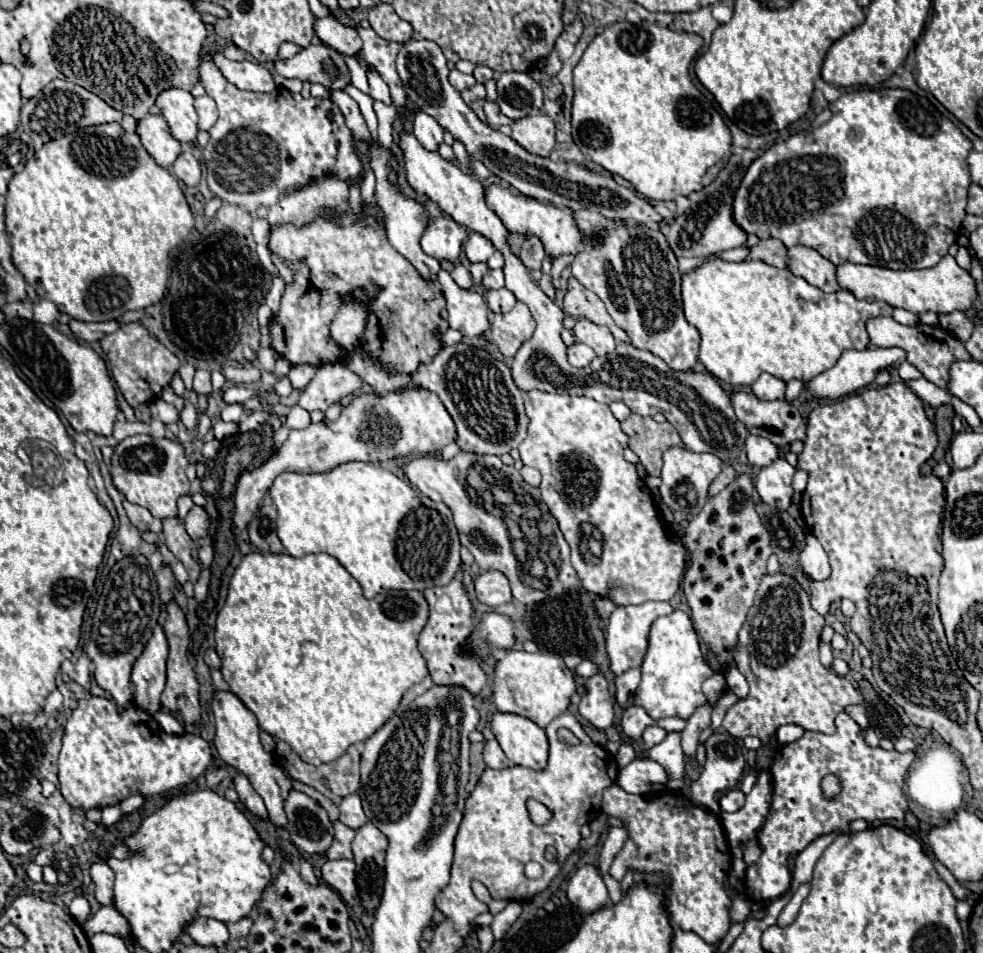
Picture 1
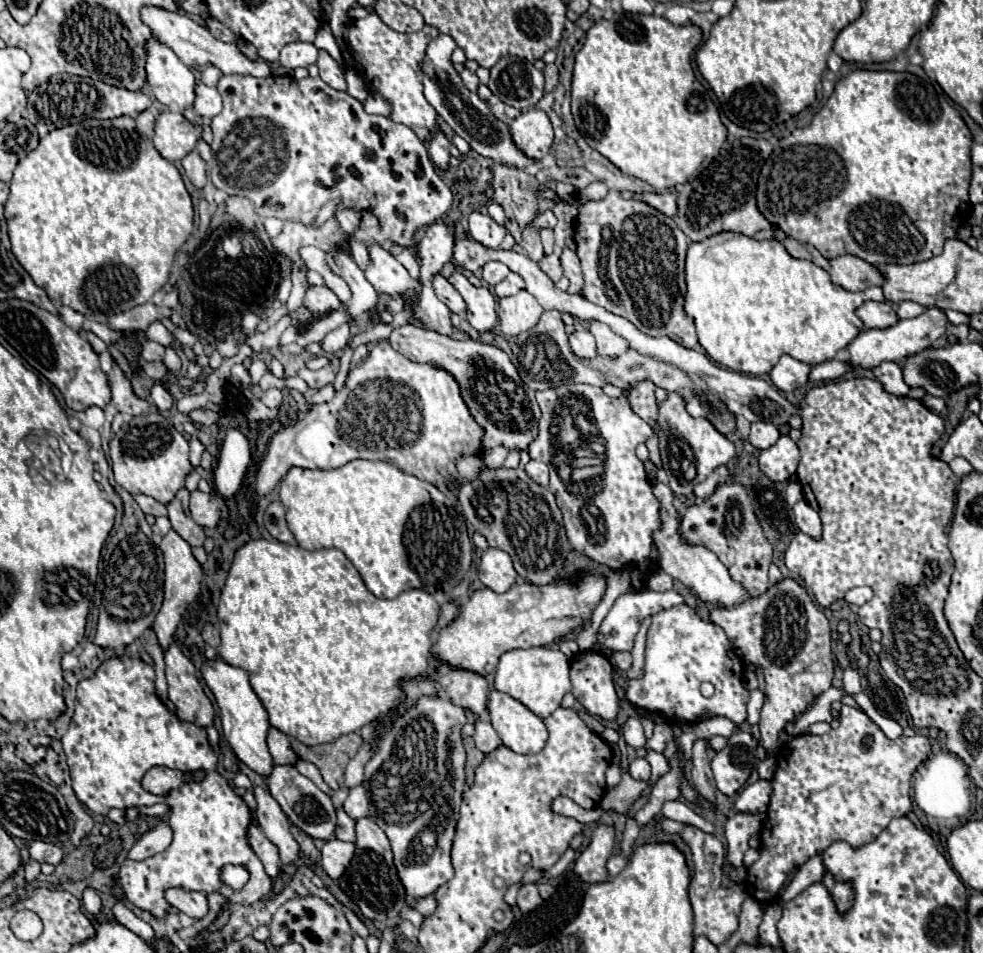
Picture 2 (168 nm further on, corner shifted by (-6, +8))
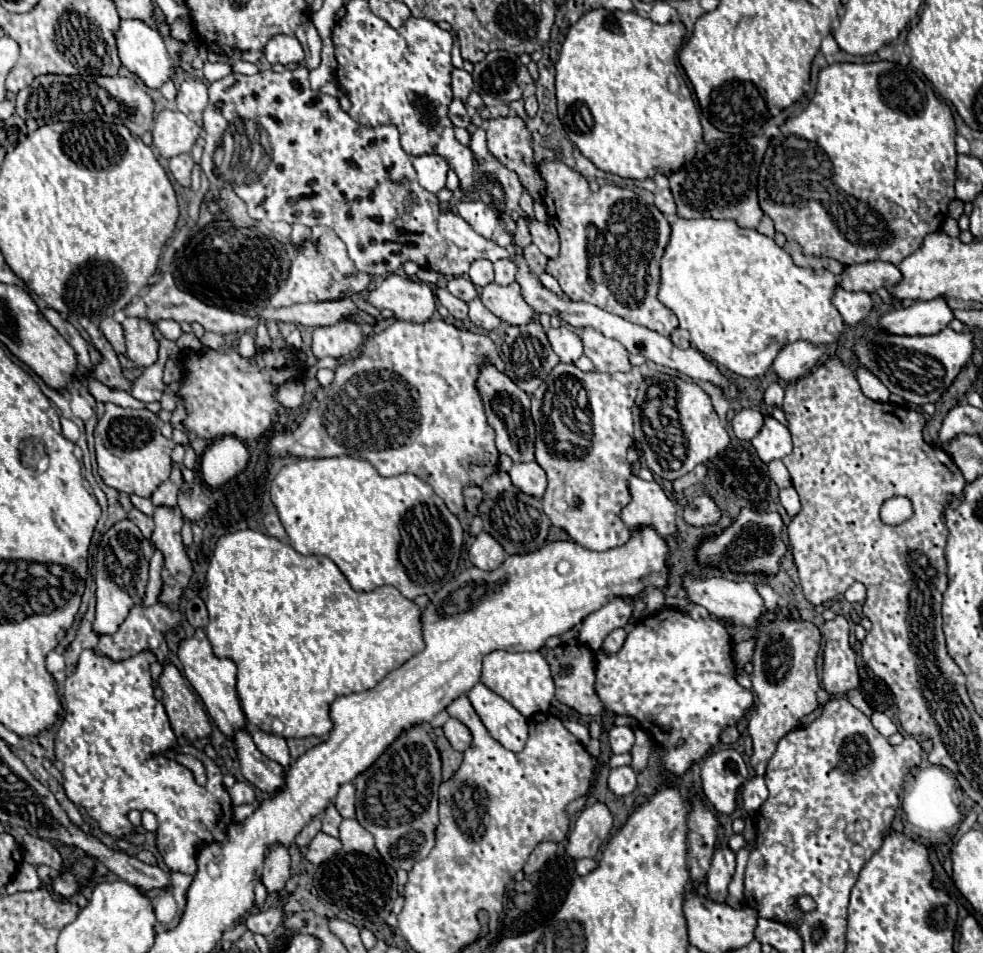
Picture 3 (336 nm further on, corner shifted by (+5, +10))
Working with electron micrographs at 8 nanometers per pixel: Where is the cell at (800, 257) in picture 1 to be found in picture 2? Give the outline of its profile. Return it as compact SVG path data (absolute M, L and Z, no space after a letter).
M839 256L831 260L831 280L849 292L861 292L873 284L881 286L885 276L879 266L869 264L857 256Z

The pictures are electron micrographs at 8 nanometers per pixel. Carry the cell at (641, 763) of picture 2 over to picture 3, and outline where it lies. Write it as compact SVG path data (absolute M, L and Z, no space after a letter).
M620 766L614 768L610 772L608 778L608 788L616 794L616 796L626 796L636 788L636 772L632 770L632 766Z

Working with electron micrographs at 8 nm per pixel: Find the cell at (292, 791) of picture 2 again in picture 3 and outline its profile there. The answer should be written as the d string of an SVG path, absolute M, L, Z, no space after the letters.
M238 732L238 736L234 738L234 746L240 756L242 774L252 786L270 796L286 788L286 768L260 754L260 750L252 742L250 732Z

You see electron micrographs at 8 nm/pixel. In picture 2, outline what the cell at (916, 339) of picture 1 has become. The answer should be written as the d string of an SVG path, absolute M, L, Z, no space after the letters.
M867 300L863 302L855 314L861 318L865 328L889 328L889 324L897 322L897 314L891 302L873 302Z

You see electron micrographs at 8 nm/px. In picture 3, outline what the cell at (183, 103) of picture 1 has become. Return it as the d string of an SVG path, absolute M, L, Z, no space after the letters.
M122 20L116 32L116 42L118 42L118 54L122 66L126 66L132 74L136 74L148 88L158 90L164 82L176 78L176 64L168 54L162 36L154 28L146 26L140 20Z

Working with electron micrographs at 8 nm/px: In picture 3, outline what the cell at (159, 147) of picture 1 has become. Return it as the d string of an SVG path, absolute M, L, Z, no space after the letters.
M162 110L154 120L152 146L160 152L160 156L174 158L190 152L198 134L200 126L180 110Z

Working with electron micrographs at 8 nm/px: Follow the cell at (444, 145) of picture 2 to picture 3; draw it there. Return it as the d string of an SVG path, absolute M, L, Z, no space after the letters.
M424 154L418 158L412 158L414 168L418 172L418 182L430 190L430 192L438 192L440 188L444 188L446 184L446 160L438 158L438 154Z

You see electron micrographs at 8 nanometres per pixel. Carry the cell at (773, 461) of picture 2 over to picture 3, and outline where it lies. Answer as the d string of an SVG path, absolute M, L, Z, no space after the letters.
M768 416L768 418L764 418L764 428L752 440L752 446L756 448L756 454L764 464L768 464L772 460L782 460L792 450L790 432L786 426L782 426L772 416Z

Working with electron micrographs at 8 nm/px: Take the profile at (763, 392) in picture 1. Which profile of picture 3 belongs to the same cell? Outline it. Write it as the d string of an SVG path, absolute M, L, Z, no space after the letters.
M798 340L794 344L784 346L778 352L776 360L772 362L772 372L784 382L794 382L806 376L818 364L822 354L824 354L822 346L814 346L810 342Z

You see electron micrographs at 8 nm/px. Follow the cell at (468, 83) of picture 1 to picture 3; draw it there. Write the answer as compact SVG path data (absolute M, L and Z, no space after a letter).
M460 68L460 70L452 70L452 90L454 90L454 96L456 98L460 98L460 100L464 100L466 102L466 98L468 98L468 94L472 92L472 76L464 70L464 68Z

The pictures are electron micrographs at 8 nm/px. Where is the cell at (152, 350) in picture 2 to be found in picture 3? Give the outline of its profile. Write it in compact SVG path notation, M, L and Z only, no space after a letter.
M126 318L122 326L126 336L126 356L144 368L154 364L158 356L158 342L152 334L152 324L140 318Z

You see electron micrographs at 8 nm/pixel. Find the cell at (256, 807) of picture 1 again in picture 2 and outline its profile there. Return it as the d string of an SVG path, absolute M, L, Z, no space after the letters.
M255 788L255 798L257 798L255 818L257 818L259 826L263 828L265 836L277 846L279 862L283 866L297 862L301 850L289 830L289 822L287 822L287 816L283 814L281 806L265 788Z

